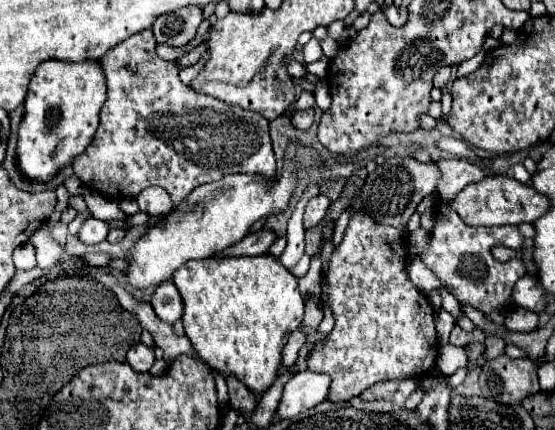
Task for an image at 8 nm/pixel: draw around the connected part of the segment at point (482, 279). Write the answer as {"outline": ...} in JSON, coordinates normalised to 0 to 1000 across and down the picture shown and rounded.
{"outline":[[[796,470],[789,479],[789,493],[786,493],[786,521],[782,521],[782,535],[775,544],[775,577],[768,591],[760,591],[760,609],[789,642],[796,647],[818,679],[818,688],[829,698],[829,702],[843,702],[850,712],[858,712],[861,721],[868,721],[872,730],[883,730],[886,721],[894,726],[915,726],[923,716],[923,674],[926,674],[926,660],[933,656],[933,647],[941,647],[948,637],[948,623],[944,623],[944,609],[937,595],[915,605],[915,609],[897,609],[890,595],[886,595],[886,577],[894,567],[908,567],[915,577],[926,577],[926,581],[941,581],[944,572],[944,549],[937,544],[933,526],[890,526],[890,530],[847,530],[832,516],[832,507],[804,474]]]}

